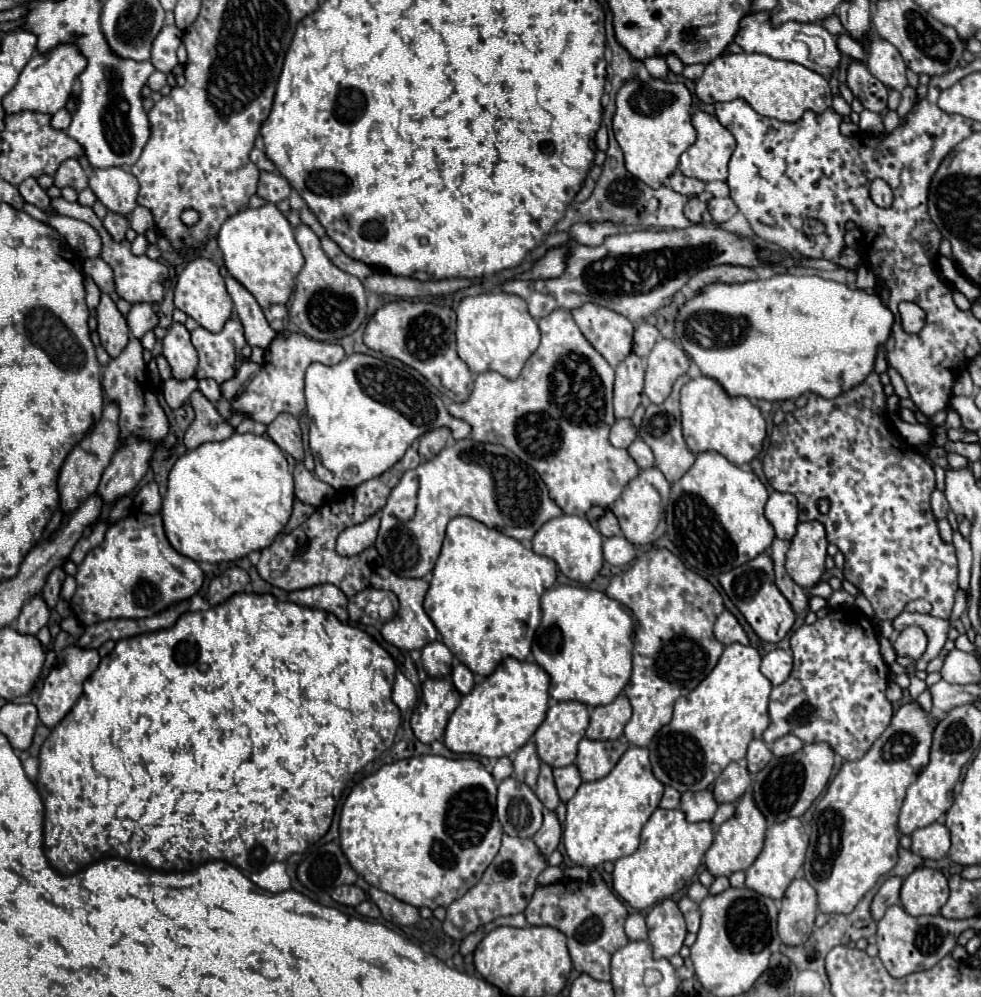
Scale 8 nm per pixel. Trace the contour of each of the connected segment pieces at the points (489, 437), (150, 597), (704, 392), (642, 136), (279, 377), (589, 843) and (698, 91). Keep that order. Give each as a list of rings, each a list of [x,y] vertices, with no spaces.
[[[557,309],[537,323],[541,331],[541,345],[527,359],[521,375],[515,381],[507,381],[495,371],[477,375],[471,397],[465,403],[451,403],[449,413],[471,425],[473,441],[503,445],[521,461],[529,463],[541,475],[551,499],[567,515],[583,517],[591,505],[611,507],[625,483],[637,475],[639,465],[627,449],[617,449],[609,443],[609,429],[615,423],[611,405],[615,377],[613,367],[585,339],[569,311]]]
[[[135,513],[107,529],[105,541],[89,551],[79,565],[75,581],[77,591],[71,607],[87,627],[107,619],[153,617],[175,603],[189,601],[203,585],[203,571],[193,559],[179,555],[169,545],[159,513]]]
[[[709,377],[691,379],[681,387],[681,417],[683,437],[687,447],[697,455],[703,451],[717,451],[733,465],[751,463],[763,449],[765,417],[751,405],[747,397],[729,397],[721,385]]]
[[[639,79],[627,81],[615,99],[617,111],[613,117],[613,133],[615,139],[619,143],[619,147],[623,149],[625,155],[625,169],[641,179],[645,185],[659,189],[673,173],[673,169],[679,163],[679,155],[683,151],[687,151],[693,143],[695,143],[695,129],[691,125],[691,93],[687,91],[687,87],[683,83],[669,83],[663,79],[651,79],[649,83],[641,83]]]
[[[293,333],[289,337],[275,337],[271,345],[265,351],[265,361],[255,375],[255,379],[249,383],[249,387],[243,391],[239,399],[233,403],[233,411],[251,413],[251,419],[269,425],[279,413],[289,413],[293,417],[303,417],[303,377],[305,369],[311,363],[325,363],[325,365],[337,365],[341,359],[345,359],[345,351],[337,343],[323,343],[315,341],[303,333]]]
[[[631,745],[607,777],[591,781],[591,783],[581,783],[577,793],[567,801],[563,843],[565,843],[565,851],[567,851],[569,859],[581,867],[593,869],[593,867],[603,865],[605,861],[617,861],[625,855],[631,855],[639,847],[641,829],[643,829],[645,821],[651,817],[651,813],[659,807],[661,795],[663,795],[663,783],[657,781],[653,775],[647,749]]]
[[[725,53],[705,67],[703,77],[695,83],[695,95],[705,105],[745,99],[759,115],[795,123],[805,111],[821,115],[831,107],[833,95],[829,83],[819,73],[791,61],[777,61],[759,53]]]

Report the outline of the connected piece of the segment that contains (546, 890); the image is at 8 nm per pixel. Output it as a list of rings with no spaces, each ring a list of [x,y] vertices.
[[[591,871],[587,881],[567,881],[537,885],[527,909],[525,919],[529,925],[549,925],[565,933],[567,949],[573,961],[573,967],[579,973],[587,973],[593,979],[609,981],[609,961],[611,955],[629,943],[623,923],[627,919],[625,905],[617,899],[617,895],[607,887],[601,873]]]

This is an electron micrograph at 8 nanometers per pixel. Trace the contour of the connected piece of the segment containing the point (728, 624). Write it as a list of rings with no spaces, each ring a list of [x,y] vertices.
[[[723,611],[719,617],[717,617],[717,623],[715,623],[715,637],[721,645],[731,645],[731,643],[741,643],[741,645],[749,645],[749,639],[743,631],[743,627],[737,623],[737,619],[729,613],[729,611]]]

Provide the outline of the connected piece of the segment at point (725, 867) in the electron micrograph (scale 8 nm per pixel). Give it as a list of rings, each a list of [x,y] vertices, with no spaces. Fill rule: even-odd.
[[[745,793],[739,801],[737,801],[737,811],[731,819],[727,819],[719,831],[715,833],[715,841],[709,847],[709,851],[705,853],[705,867],[713,877],[729,877],[735,871],[747,871],[751,867],[751,863],[757,859],[757,855],[761,853],[763,847],[763,839],[765,839],[765,817],[759,813],[759,809],[753,803],[751,793]]]

